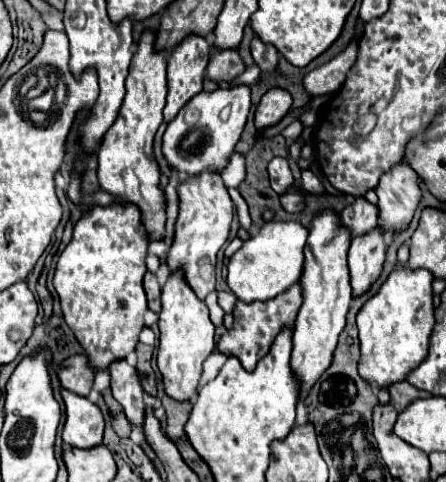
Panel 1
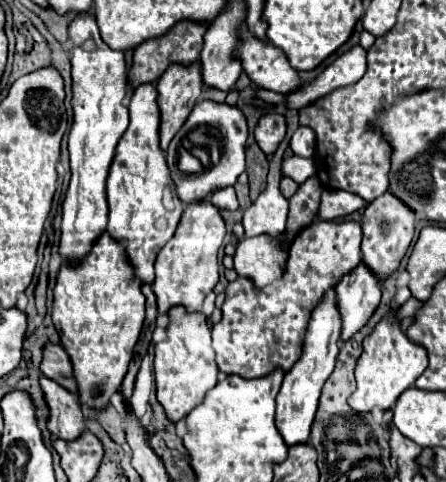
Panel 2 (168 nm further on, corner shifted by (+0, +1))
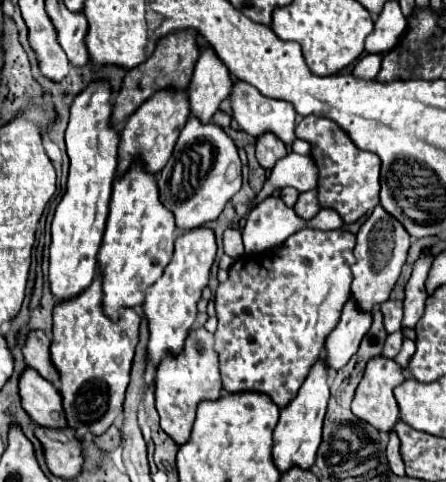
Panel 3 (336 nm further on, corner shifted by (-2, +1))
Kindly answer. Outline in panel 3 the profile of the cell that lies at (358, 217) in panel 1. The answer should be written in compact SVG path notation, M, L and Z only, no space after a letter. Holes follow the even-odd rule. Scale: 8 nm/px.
M299 230L285 240L285 248L277 256L247 256L235 260L229 270L229 280L219 284L215 308L217 308L217 330L215 350L219 354L223 388L227 392L265 392L273 402L283 408L301 388L313 362L321 356L327 334L335 328L343 304L351 296L353 282L353 246L355 234L349 230Z

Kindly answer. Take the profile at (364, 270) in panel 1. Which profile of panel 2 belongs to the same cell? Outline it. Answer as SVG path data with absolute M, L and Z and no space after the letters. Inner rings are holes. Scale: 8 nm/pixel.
M359 264L359 268L343 276L341 284L335 288L335 294L337 310L341 314L341 340L347 342L369 322L379 306L379 280L375 280L375 276Z

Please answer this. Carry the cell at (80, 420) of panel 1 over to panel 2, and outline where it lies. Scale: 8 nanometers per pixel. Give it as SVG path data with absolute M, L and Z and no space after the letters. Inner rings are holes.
M39 376L39 386L43 390L45 402L49 406L49 422L47 428L55 438L75 440L79 432L85 430L83 412L79 408L79 400L75 392L65 390L57 382Z

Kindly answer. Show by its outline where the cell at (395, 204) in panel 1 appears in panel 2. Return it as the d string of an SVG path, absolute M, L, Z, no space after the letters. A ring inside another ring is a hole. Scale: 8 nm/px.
M385 192L383 196L373 200L365 208L361 228L363 228L363 242L361 242L363 256L361 256L361 260L377 276L377 280L385 280L387 276L391 276L399 268L401 258L405 256L405 252L413 240L415 214L401 200L395 200L395 196L391 196L391 192Z

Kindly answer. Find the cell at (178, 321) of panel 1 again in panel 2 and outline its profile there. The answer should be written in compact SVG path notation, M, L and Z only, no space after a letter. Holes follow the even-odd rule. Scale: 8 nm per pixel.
M175 308L169 316L165 340L155 346L155 388L157 400L165 408L167 418L173 424L185 418L217 384L217 374L219 370L211 348L211 328L207 324L207 316L201 312L189 314L183 312L183 308Z

